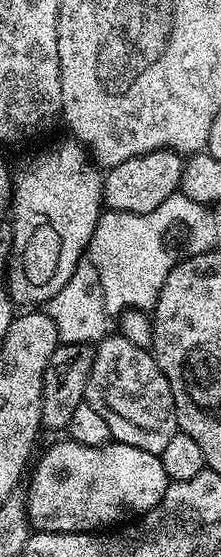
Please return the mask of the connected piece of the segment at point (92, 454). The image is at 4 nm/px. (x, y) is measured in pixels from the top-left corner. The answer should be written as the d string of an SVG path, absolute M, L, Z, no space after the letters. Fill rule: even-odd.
M116 441L100 447L66 442L55 444L41 460L36 460L38 463L29 483L29 495L24 496L29 526L34 532L97 533L112 528L159 505L169 487L171 481L163 469L160 455Z

